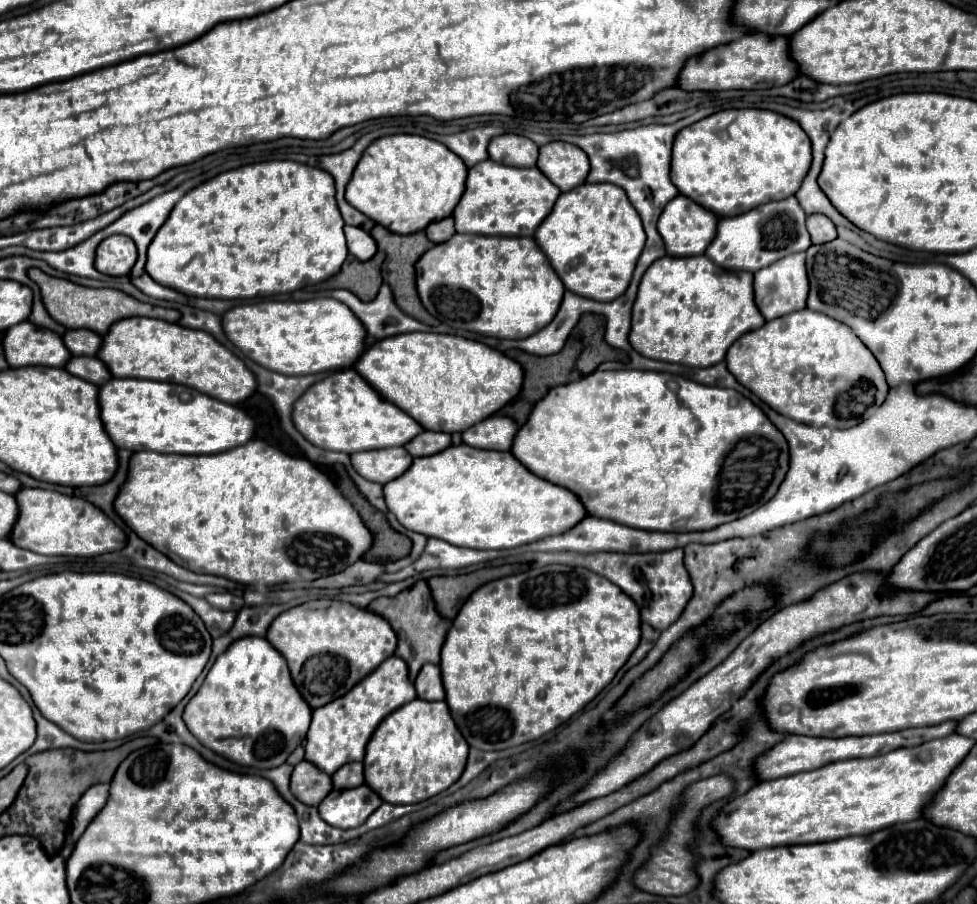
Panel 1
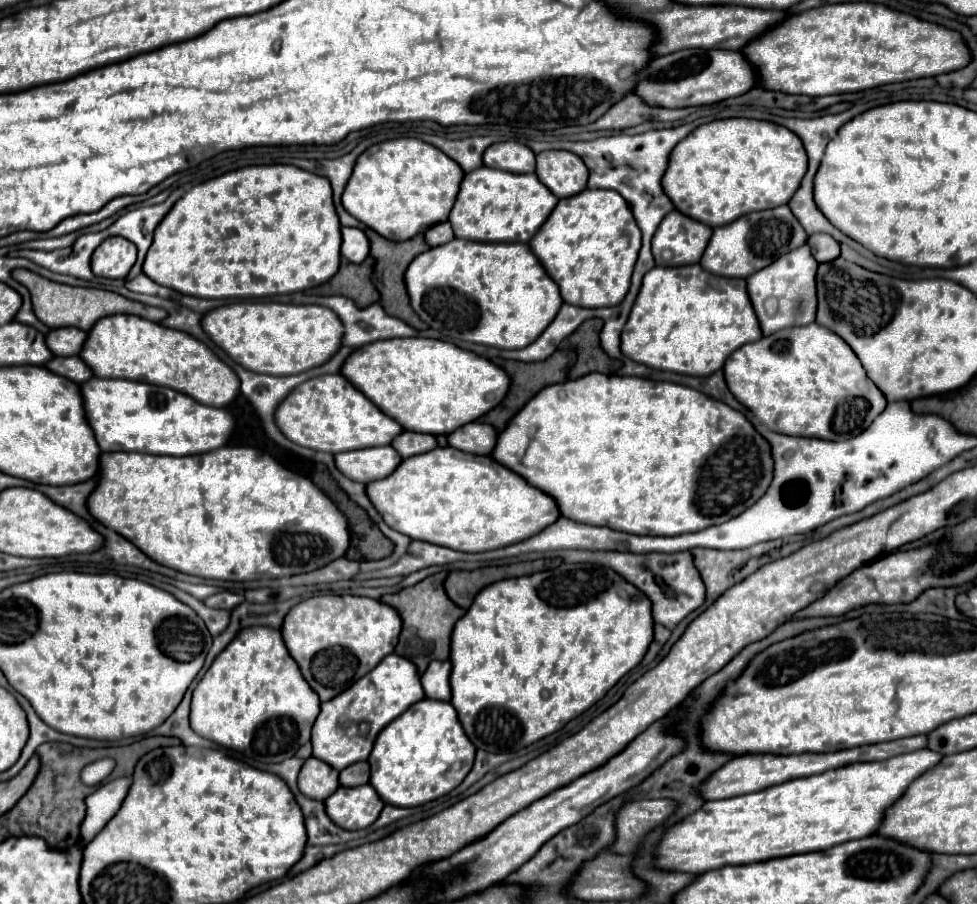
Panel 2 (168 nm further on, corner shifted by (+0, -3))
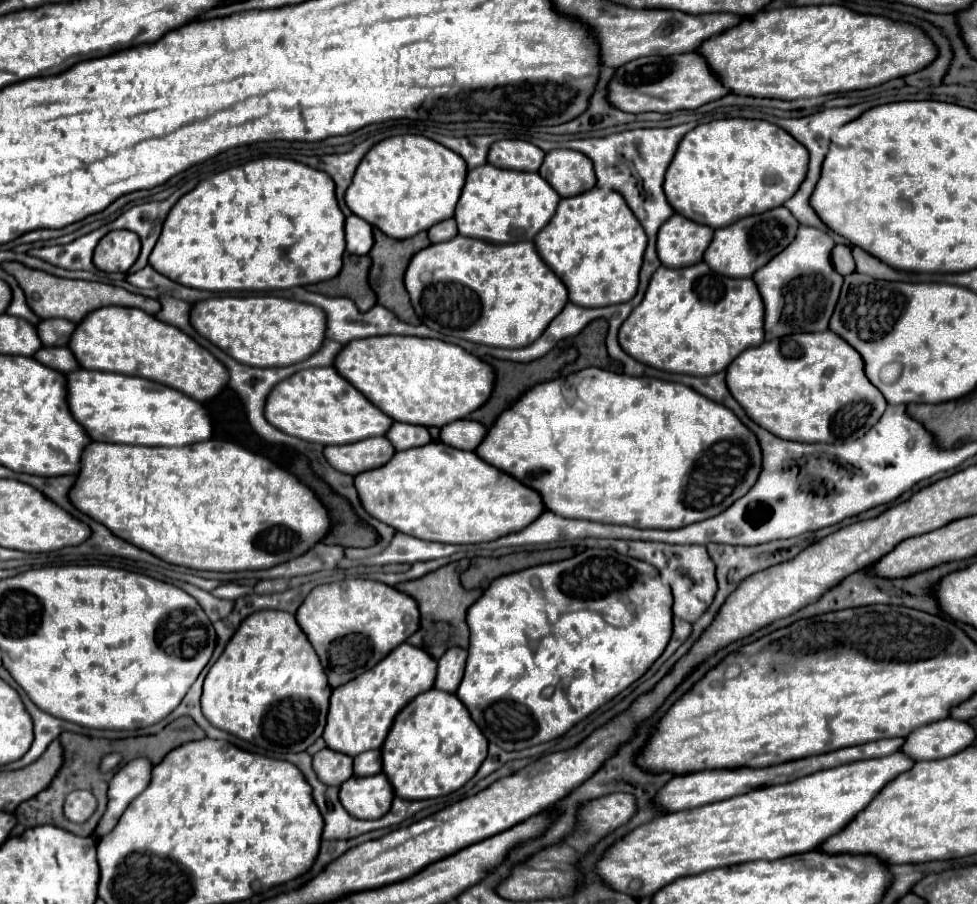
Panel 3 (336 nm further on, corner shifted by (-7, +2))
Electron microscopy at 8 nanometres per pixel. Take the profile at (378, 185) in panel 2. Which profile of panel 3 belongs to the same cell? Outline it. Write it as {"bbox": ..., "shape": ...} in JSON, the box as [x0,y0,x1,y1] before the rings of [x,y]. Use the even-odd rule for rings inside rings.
{"bbox":[345,135,467,239],"shape":[[[395,135],[367,151],[345,193],[345,203],[353,215],[381,229],[387,237],[409,239],[453,217],[465,175],[467,165],[455,151],[423,135]]]}

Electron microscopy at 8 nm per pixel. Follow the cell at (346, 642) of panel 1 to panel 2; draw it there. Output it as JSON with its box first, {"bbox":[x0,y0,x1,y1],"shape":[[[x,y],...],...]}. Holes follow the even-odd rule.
{"bbox":[280,596,402,702],"shape":[[[316,596],[302,600],[296,604],[284,618],[284,626],[280,628],[280,634],[284,638],[284,644],[290,652],[290,656],[300,666],[300,672],[304,680],[310,684],[310,688],[318,694],[320,702],[328,702],[346,688],[350,688],[356,680],[366,676],[370,670],[378,666],[378,662],[394,652],[394,646],[398,642],[402,628],[402,620],[398,612],[378,600],[362,598],[362,596]]]}

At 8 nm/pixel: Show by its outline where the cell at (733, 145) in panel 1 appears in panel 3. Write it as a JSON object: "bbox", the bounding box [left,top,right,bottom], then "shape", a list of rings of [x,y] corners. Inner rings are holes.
{"bbox":[663,119,807,229],"shape":[[[723,119],[699,125],[681,139],[663,191],[679,215],[719,229],[739,217],[783,205],[799,189],[805,173],[807,149],[785,129],[757,119]]]}

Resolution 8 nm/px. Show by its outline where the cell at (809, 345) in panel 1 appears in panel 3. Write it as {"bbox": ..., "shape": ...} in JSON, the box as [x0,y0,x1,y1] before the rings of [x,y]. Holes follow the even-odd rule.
{"bbox":[727,331,887,443],"shape":[[[831,331],[795,333],[743,351],[727,367],[727,387],[751,421],[777,437],[801,443],[845,443],[859,439],[879,421],[887,407],[885,397],[865,377],[861,355]]]}

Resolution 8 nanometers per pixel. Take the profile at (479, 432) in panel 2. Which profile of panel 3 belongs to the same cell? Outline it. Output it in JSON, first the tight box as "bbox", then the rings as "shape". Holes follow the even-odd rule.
{"bbox":[439,419,487,451],"shape":[[[471,419],[453,421],[451,425],[443,425],[439,433],[439,441],[445,445],[453,445],[455,449],[475,451],[477,445],[483,441],[487,429]]]}

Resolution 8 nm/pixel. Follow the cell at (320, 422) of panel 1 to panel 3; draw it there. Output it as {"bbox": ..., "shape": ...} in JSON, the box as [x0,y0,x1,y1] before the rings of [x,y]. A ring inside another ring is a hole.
{"bbox":[265,367,393,445],"shape":[[[335,367],[303,369],[293,377],[279,381],[267,395],[265,419],[287,435],[321,445],[343,445],[385,435],[393,423],[391,417],[371,405],[363,393],[343,379]]]}

